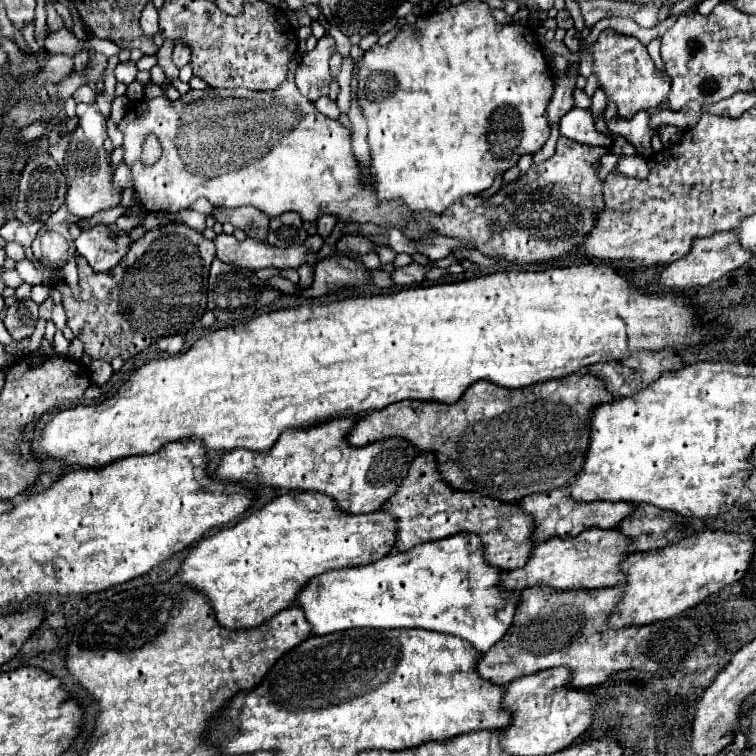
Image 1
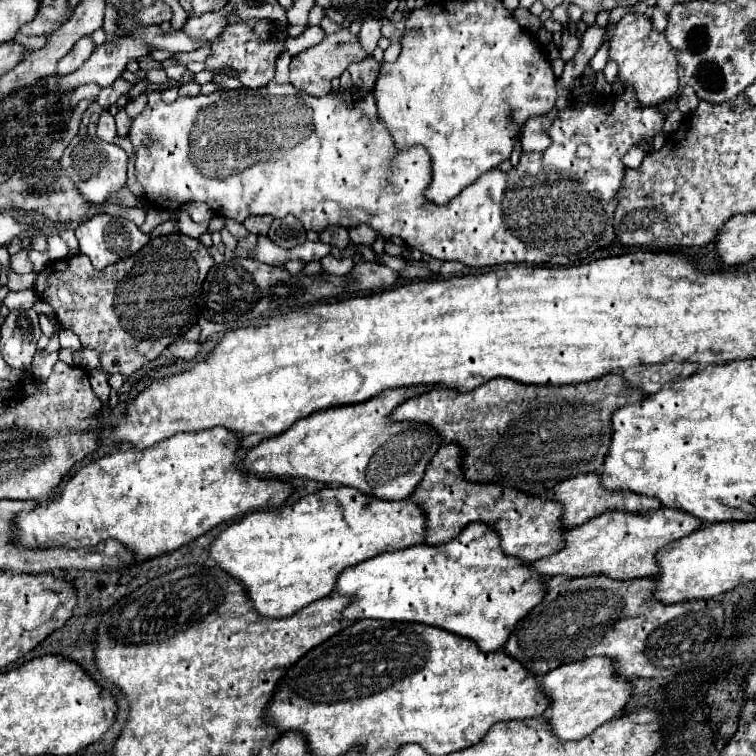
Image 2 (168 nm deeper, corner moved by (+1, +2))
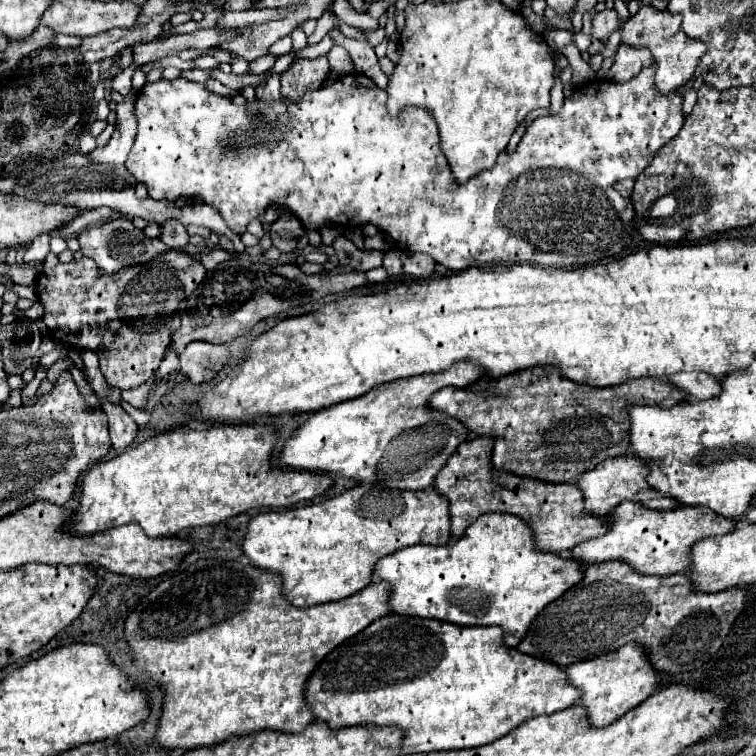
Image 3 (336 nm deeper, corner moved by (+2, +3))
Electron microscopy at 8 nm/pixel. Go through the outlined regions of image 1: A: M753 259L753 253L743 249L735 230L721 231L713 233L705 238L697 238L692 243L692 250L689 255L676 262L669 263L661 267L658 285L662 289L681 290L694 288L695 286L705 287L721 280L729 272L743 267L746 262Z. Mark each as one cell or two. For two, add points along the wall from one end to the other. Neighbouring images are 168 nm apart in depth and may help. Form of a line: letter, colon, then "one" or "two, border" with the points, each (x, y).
A: one

